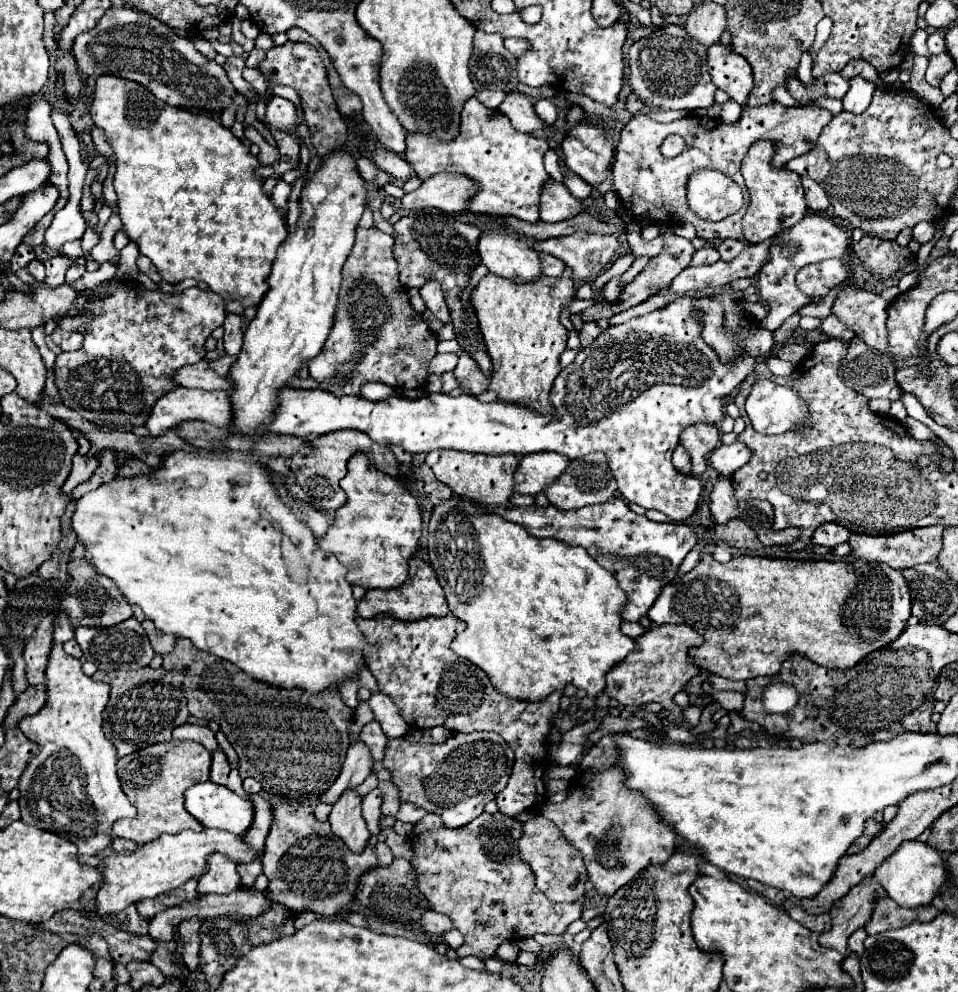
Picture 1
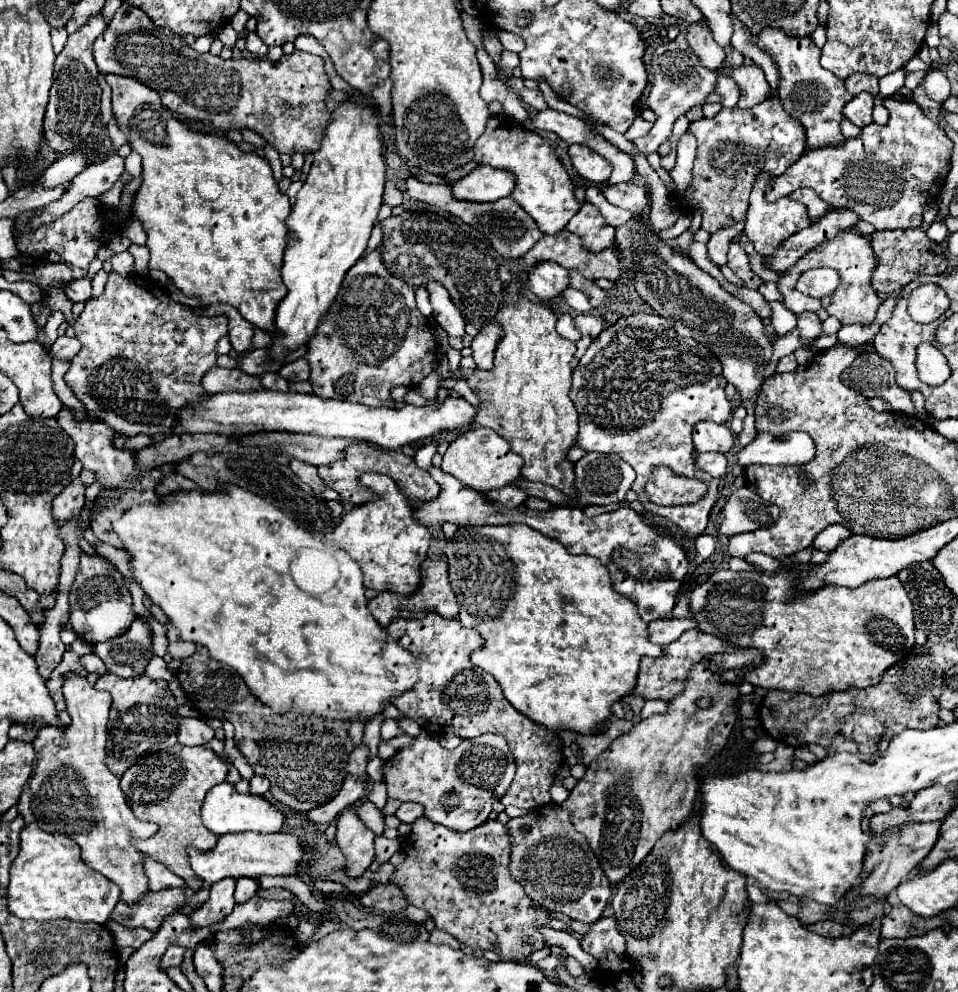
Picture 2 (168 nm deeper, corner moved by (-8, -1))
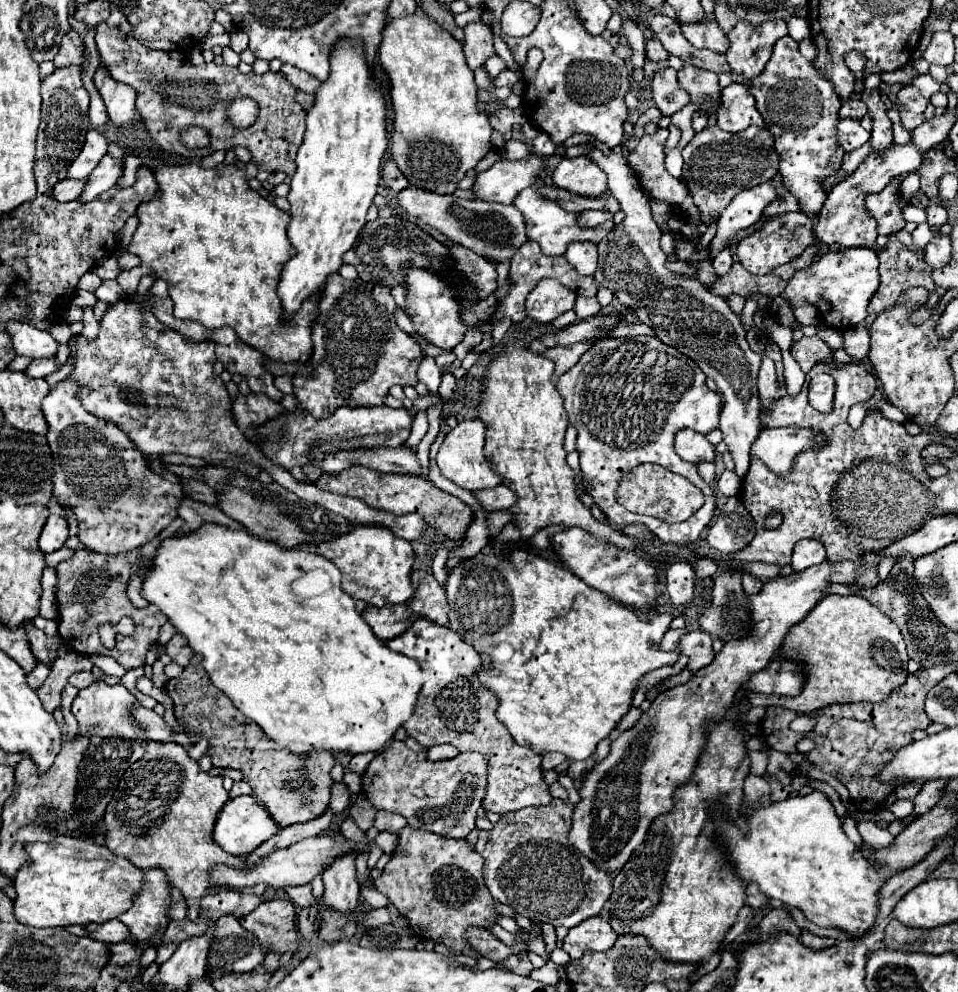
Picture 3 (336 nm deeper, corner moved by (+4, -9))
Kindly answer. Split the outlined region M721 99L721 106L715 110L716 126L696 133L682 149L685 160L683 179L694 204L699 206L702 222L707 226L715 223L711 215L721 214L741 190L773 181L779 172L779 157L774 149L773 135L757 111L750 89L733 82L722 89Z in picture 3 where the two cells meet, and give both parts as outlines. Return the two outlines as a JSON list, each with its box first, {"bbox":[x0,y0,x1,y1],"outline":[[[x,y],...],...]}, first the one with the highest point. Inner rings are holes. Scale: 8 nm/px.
[{"bbox":[715,83,765,133],"outline":[[[731,83],[721,91],[722,104],[715,110],[717,124],[723,131],[740,133],[752,126],[764,127],[765,123],[756,108],[755,98],[743,84]]]},{"bbox":[682,126,779,226],"outline":[[[719,126],[706,128],[696,133],[682,150],[682,157],[685,160],[682,171],[683,179],[687,183],[686,187],[692,195],[694,204],[699,206],[702,222],[707,226],[715,223],[711,215],[721,214],[741,190],[752,189],[769,180],[773,181],[774,176],[779,172],[779,157],[774,149],[773,135],[766,126],[760,128],[752,126],[740,133],[726,132]]]}]

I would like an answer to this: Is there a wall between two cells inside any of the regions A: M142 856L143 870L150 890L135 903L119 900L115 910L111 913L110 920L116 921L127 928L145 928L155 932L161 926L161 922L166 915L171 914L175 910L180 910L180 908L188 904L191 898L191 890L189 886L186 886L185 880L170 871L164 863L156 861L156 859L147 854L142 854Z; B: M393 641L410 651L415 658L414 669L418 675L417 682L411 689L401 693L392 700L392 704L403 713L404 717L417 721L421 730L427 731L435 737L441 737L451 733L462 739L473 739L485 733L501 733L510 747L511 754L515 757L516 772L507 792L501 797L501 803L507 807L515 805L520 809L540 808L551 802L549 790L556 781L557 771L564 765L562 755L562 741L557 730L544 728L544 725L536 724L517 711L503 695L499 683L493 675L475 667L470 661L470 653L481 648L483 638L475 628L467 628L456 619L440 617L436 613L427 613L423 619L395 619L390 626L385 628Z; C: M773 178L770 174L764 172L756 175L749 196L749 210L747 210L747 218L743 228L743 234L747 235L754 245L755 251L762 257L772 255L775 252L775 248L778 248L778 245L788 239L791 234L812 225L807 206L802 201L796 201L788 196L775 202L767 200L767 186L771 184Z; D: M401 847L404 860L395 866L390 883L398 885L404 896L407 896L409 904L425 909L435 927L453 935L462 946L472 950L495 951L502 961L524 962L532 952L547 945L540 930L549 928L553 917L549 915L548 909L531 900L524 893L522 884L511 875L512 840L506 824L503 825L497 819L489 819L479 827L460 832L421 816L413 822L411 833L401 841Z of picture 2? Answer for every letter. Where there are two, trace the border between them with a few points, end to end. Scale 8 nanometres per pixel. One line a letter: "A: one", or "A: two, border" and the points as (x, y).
A: two, border (185, 886), (167, 888), (149, 890)
B: one
C: one
D: one

